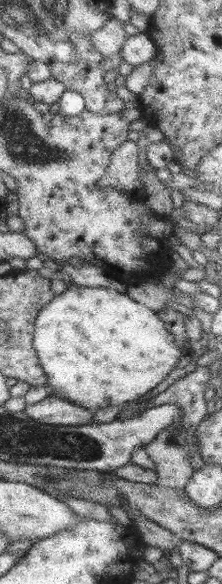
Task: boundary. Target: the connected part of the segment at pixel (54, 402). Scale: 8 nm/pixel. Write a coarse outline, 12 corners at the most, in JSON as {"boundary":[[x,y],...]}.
{"boundary":[[60,398],[26,405],[44,424],[82,426],[95,422],[90,410]]}

